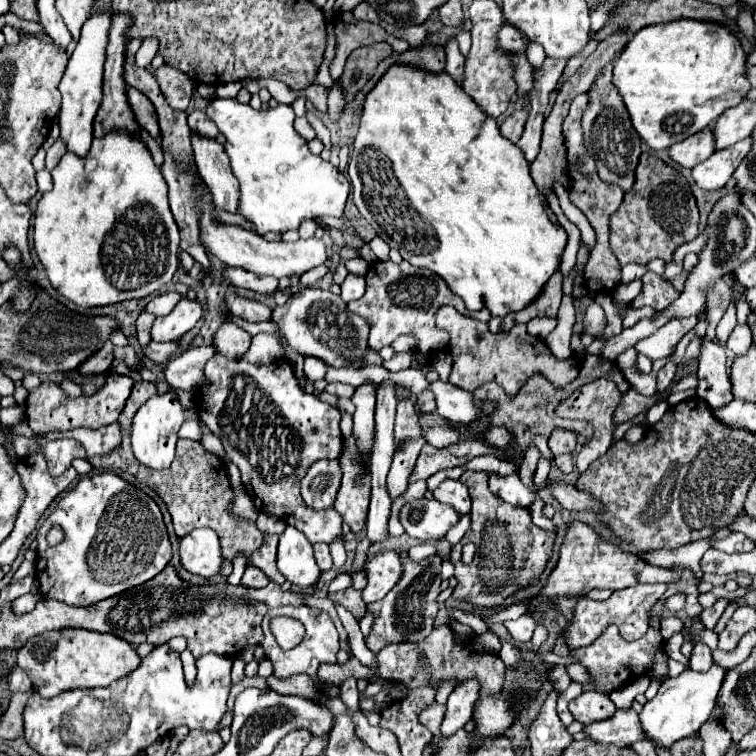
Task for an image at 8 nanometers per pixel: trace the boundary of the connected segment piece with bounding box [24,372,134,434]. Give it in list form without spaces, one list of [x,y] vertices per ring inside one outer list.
[[[110,374],[106,384],[102,386],[102,390],[98,390],[92,396],[78,396],[78,398],[68,398],[58,382],[50,382],[44,380],[38,388],[34,388],[28,398],[26,398],[26,420],[28,426],[34,430],[34,434],[48,434],[48,430],[72,430],[78,426],[88,426],[88,428],[100,428],[106,424],[112,424],[118,420],[130,390],[132,390],[134,382],[130,376],[124,374]]]

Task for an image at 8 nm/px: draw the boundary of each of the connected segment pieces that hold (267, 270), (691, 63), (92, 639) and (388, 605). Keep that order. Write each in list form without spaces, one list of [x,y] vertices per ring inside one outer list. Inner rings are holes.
[[[202,184],[204,194],[200,198],[200,208],[202,208],[202,242],[210,250],[210,254],[218,256],[226,266],[236,266],[254,274],[262,276],[274,276],[274,278],[284,278],[284,276],[302,276],[304,272],[324,264],[328,260],[328,252],[322,240],[318,238],[308,238],[308,240],[298,240],[298,242],[268,242],[262,236],[244,230],[242,226],[222,226],[212,220],[212,196],[208,194],[208,188]]]
[[[684,20],[668,22],[668,26],[646,26],[632,36],[624,52],[614,62],[612,84],[622,96],[638,136],[652,150],[664,150],[708,128],[724,110],[744,100],[744,94],[748,92],[746,54],[742,52],[740,40],[732,38],[724,26],[716,26],[714,22]]]
[[[82,628],[42,632],[30,638],[18,650],[16,656],[18,656],[18,666],[30,676],[34,690],[42,698],[54,698],[66,690],[76,690],[76,688],[110,686],[114,680],[134,672],[140,664],[140,656],[136,654],[136,650],[122,638],[114,638],[112,634],[100,634]]]
[[[398,550],[398,556],[402,560],[402,576],[400,582],[380,600],[368,606],[370,612],[376,614],[376,622],[372,626],[372,632],[366,638],[366,646],[376,654],[384,646],[392,642],[414,642],[422,640],[432,632],[432,622],[438,612],[438,594],[440,594],[440,556],[430,556],[420,562],[412,562],[404,550]]]

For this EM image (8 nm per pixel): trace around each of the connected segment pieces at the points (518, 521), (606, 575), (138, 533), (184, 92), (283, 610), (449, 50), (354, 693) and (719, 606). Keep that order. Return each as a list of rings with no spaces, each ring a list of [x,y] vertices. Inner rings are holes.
[[[464,472],[460,476],[460,482],[468,486],[470,498],[472,498],[472,526],[466,532],[466,536],[452,546],[450,560],[456,566],[456,580],[458,586],[454,588],[452,598],[456,600],[468,600],[474,606],[480,608],[498,608],[506,606],[506,598],[516,594],[520,588],[532,586],[540,580],[540,574],[546,570],[546,564],[552,556],[554,546],[554,532],[546,532],[538,526],[534,526],[530,510],[512,506],[498,498],[488,488],[488,474],[484,472]],[[472,542],[476,546],[474,560],[470,564],[462,564],[462,546]]]
[[[572,522],[566,532],[566,542],[560,548],[560,560],[554,572],[548,578],[548,584],[542,588],[542,596],[580,596],[590,592],[592,588],[610,588],[610,590],[622,590],[636,584],[654,584],[664,582],[672,584],[680,580],[680,574],[672,568],[656,568],[630,552],[620,550],[618,546],[604,542],[594,530],[582,522]]]
[[[114,472],[80,478],[78,484],[60,498],[56,508],[44,520],[36,540],[38,540],[36,576],[40,582],[42,596],[62,600],[70,606],[92,606],[100,600],[116,596],[134,586],[140,586],[152,580],[156,574],[160,574],[172,558],[172,546],[158,504],[146,492],[132,486]],[[52,526],[60,526],[64,530],[64,540],[56,546],[50,546],[46,542],[46,534],[50,532]]]
[[[172,66],[158,68],[154,76],[160,82],[162,94],[166,96],[168,104],[174,110],[186,110],[188,104],[190,104],[190,100],[192,100],[192,94],[194,94],[192,80],[186,74],[182,74],[180,70],[172,68]]]
[[[294,606],[272,608],[272,610],[264,616],[264,620],[262,620],[262,630],[264,630],[264,640],[262,640],[260,646],[264,648],[266,658],[270,658],[272,666],[274,666],[274,676],[278,676],[278,678],[288,678],[290,674],[300,674],[300,672],[304,672],[304,674],[308,674],[308,676],[312,678],[312,682],[314,682],[318,688],[324,686],[324,682],[318,678],[318,666],[320,666],[320,664],[336,664],[336,654],[338,654],[338,650],[340,650],[338,632],[336,632],[336,628],[334,628],[334,624],[332,624],[332,620],[330,620],[330,616],[328,616],[326,612],[316,610],[316,608],[306,608],[306,606],[300,606],[300,608],[294,608]],[[274,616],[290,616],[290,618],[300,620],[300,622],[306,626],[306,636],[304,636],[304,640],[302,640],[300,646],[296,646],[294,650],[288,650],[288,652],[280,650],[280,646],[276,644],[276,638],[272,636],[272,632],[270,632],[270,628],[268,628],[268,624],[270,624],[270,620],[272,620]]]
[[[450,40],[446,46],[446,74],[450,74],[454,78],[456,84],[462,84],[464,82],[464,56],[458,48],[458,42],[456,40]]]
[[[354,678],[342,682],[342,686],[340,686],[340,698],[348,706],[350,712],[358,710],[358,690],[356,690],[356,680]]]
[[[720,598],[712,608],[706,608],[706,610],[702,610],[702,624],[706,626],[706,628],[714,628],[716,626],[716,622],[718,622],[718,618],[722,616],[722,612],[724,612],[724,608],[726,608],[726,602],[728,600],[724,600],[724,598]]]

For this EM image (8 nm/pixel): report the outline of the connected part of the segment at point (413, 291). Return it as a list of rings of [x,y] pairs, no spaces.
[[[392,260],[386,262],[374,262],[368,270],[368,286],[366,294],[360,300],[348,302],[348,310],[368,318],[372,322],[372,334],[370,334],[370,346],[372,350],[380,350],[384,346],[390,346],[400,334],[410,334],[416,338],[416,350],[424,358],[432,358],[438,350],[448,350],[448,338],[446,334],[436,326],[436,310],[442,306],[454,306],[460,314],[476,318],[476,320],[490,320],[490,312],[486,308],[472,312],[452,294],[446,286],[446,282],[432,274],[430,270],[416,268],[408,262],[394,264]]]

